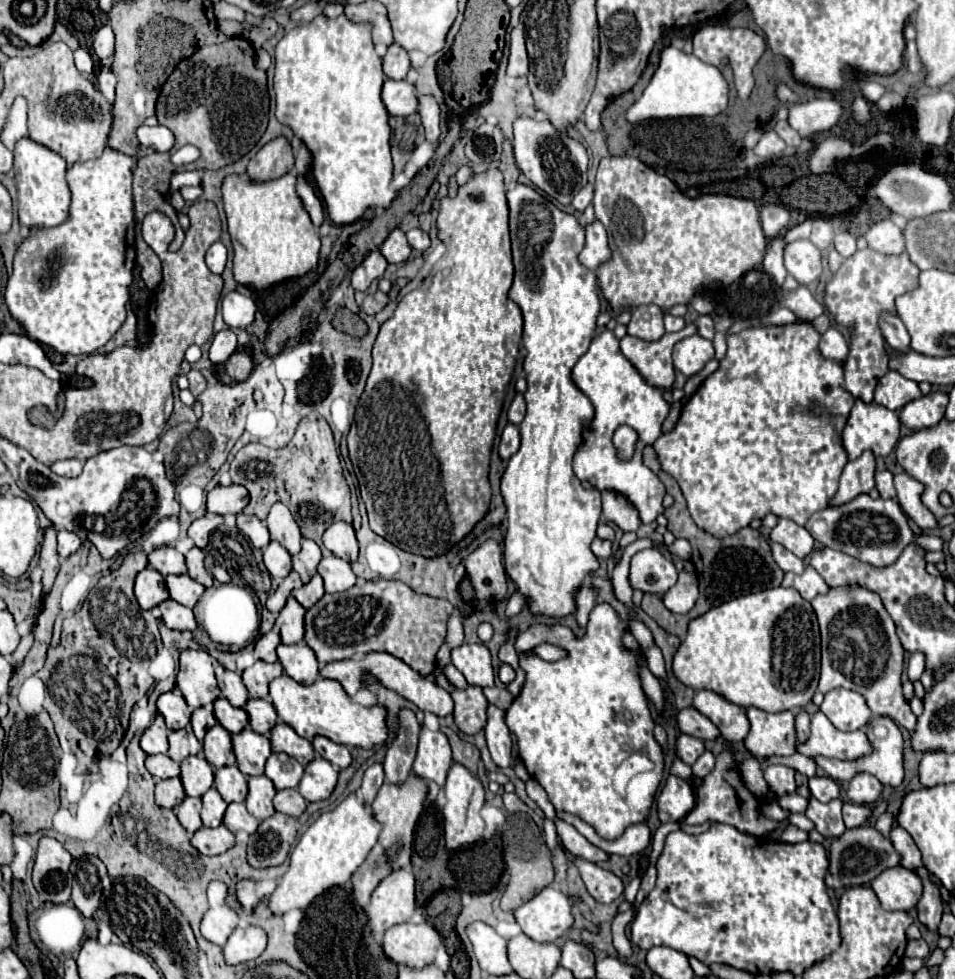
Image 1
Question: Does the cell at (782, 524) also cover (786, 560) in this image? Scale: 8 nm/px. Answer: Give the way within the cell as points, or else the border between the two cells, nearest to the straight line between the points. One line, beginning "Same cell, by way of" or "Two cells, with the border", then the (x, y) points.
Two cells, with the border (770, 542), (780, 543), (785, 549), (799, 557), (799, 559), (805, 560)

